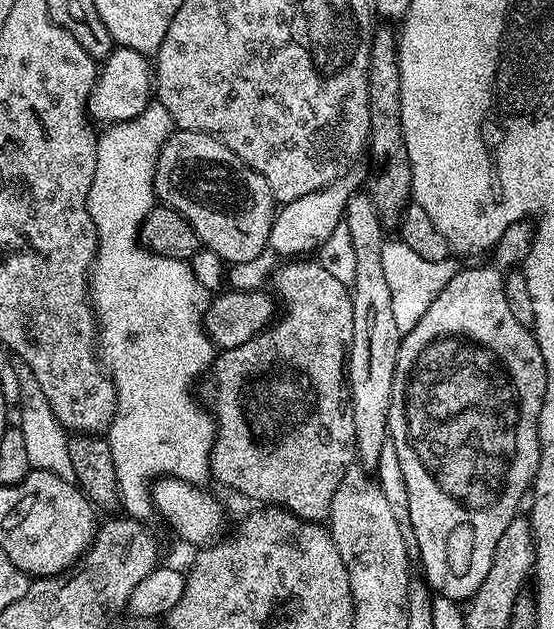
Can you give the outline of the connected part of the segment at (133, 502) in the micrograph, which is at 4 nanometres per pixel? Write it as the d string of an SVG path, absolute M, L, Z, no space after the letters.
M160 101L150 102L139 117L129 119L125 123L114 123L104 128L105 132L97 135L97 160L95 161L95 181L91 181L91 189L87 197L87 209L91 213L91 221L95 223L97 230L97 258L93 261L93 267L89 274L89 295L90 302L98 322L98 350L104 354L111 353L111 365L109 364L109 373L113 384L116 387L116 409L115 417L107 432L107 440L110 445L111 453L114 457L115 473L117 474L117 491L119 492L119 503L125 506L124 514L128 518L138 521L148 520L151 515L151 481L158 477L172 477L182 479L194 485L204 484L210 478L209 457L213 450L213 442L216 439L216 426L210 422L211 415L208 410L200 411L194 403L189 401L189 395L185 391L177 391L184 383L191 378L201 374L212 364L215 357L215 345L210 341L209 336L204 331L204 310L207 306L207 292L205 288L197 283L197 278L193 275L193 268L186 260L172 259L156 255L154 251L149 251L139 242L139 232L141 223L147 217L147 213L155 206L155 196L153 193L153 178L157 168L157 158L163 149L163 145L173 134L175 124L172 117L167 113L167 109Z

